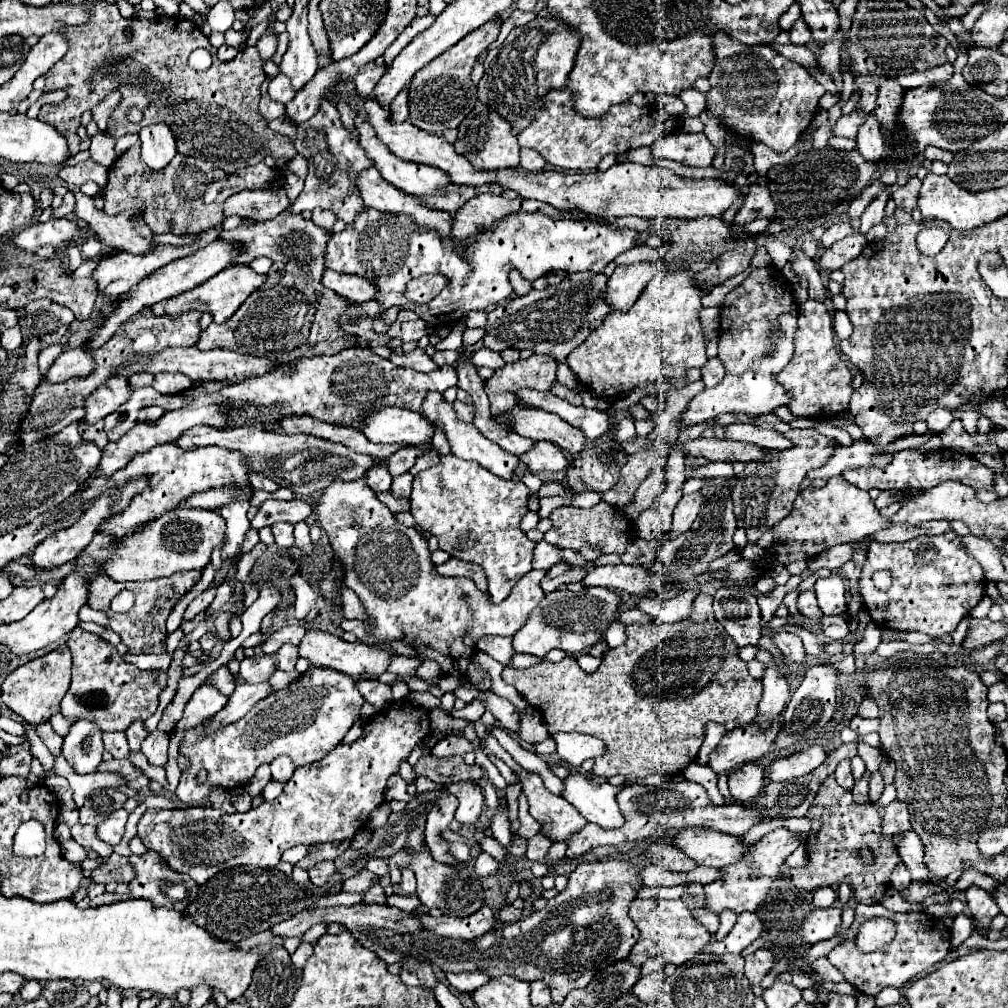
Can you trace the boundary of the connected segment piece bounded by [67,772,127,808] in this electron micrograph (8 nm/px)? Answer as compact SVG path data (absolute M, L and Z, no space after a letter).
M73 772L67 778L69 778L71 790L73 790L73 800L75 800L77 808L83 806L83 798L87 798L93 790L127 786L127 778L117 772L93 772L93 774L85 774L85 776Z

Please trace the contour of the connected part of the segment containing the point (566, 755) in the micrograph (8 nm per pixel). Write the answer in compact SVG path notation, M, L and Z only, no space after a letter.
M553 734L551 736L555 742L555 754L571 764L571 766L581 766L585 760L601 756L601 752L605 752L605 744L601 744L601 740L597 740L595 736L589 734Z

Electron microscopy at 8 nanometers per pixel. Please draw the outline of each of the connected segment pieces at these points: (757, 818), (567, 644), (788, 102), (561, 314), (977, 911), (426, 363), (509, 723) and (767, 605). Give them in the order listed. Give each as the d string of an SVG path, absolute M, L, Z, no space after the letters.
M681 780L681 782L665 782L661 786L645 786L645 784L631 784L625 786L617 794L617 804L625 816L625 826L619 828L617 832L605 832L597 828L595 824L587 824L577 836L571 836L567 842L567 856L579 856L585 852L591 852L597 846L615 846L625 840L629 842L641 842L647 838L653 838L659 832L665 830L683 830L691 826L701 826L701 828L711 828L717 832L733 834L733 836L743 836L749 832L751 826L763 822L767 816L757 810L749 808L743 804L723 804L723 806L713 806L707 798L707 792L703 786Z
M583 588L581 592L571 590L555 590L549 592L543 602L533 610L527 624L513 636L515 652L533 654L537 658L545 656L553 648L561 648L567 654L579 654L595 646L611 622L617 618L617 610L621 606L619 592L611 588Z
M715 32L713 36L713 52L715 52L715 66L709 74L711 92L707 94L707 108L725 124L725 128L745 140L763 142L775 152L789 150L797 138L809 128L815 112L817 102L825 94L825 88L815 82L815 78L797 62L787 60L769 44L745 46L725 32Z
M575 272L557 286L547 286L543 290L533 288L525 296L515 296L509 304L499 304L487 316L485 348L497 352L505 348L529 348L535 354L547 354L565 364L569 352L591 334L589 324L597 318L605 318L613 310L605 302L607 286L603 280L605 276L589 276L585 286L585 272Z
M969 886L965 890L965 898L967 898L969 914L979 920L979 922L975 922L975 926L979 926L979 928L987 928L991 918L995 914L999 914L999 906L997 906L993 894L979 886Z
M415 348L413 352L393 352L393 356L389 358L393 364L397 366L405 366L405 368L413 368L417 372L433 372L437 370L437 364L433 362L433 358L421 350L421 348Z
M481 690L476 700L481 702L485 706L485 710L489 710L499 720L501 726L505 726L507 730L513 730L513 732L519 730L519 716L511 702L507 702L505 698L497 696L491 690Z
M791 576L787 584L775 586L775 588L773 588L771 592L767 592L767 594L757 594L757 602L759 602L759 608L761 608L763 622L769 622L769 620L773 618L775 610L779 608L779 604L781 604L783 598L785 598L785 594L791 592L791 590L795 590L795 588L799 586L799 582L801 582L799 576Z

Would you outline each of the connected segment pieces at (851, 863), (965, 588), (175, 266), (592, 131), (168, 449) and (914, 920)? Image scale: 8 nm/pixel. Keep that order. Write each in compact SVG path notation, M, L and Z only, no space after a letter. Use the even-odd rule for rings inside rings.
M829 776L815 798L815 804L809 808L807 816L815 822L811 824L811 832L807 836L807 866L797 870L795 888L803 892L811 892L823 886L837 888L851 872L855 870L877 870L877 872L891 872L899 862L899 856L893 844L885 844L881 840L881 814L873 804L855 804L849 790L843 790L833 776ZM869 846L875 854L875 864L865 866L861 862L859 850Z
M947 532L941 536L919 536L907 542L871 542L859 586L863 604L879 628L943 636L951 634L959 620L979 604L985 594L985 574L981 564L965 554L959 536ZM875 570L889 570L893 574L893 584L887 592L873 586L871 574Z
M217 238L209 246L199 248L197 252L193 252L193 254L189 254L185 258L173 260L173 264L167 264L165 268L159 268L157 272L153 272L153 276L145 276L145 280L141 280L141 284L137 284L137 288L131 288L127 292L127 300L125 300L125 296L121 296L121 302L117 306L117 312L113 312L113 316L109 316L109 320L103 324L103 328L91 338L89 348L99 348L101 344L105 344L105 340L109 340L109 336L113 336L113 332L117 330L117 326L123 324L125 320L133 318L141 308L153 306L153 304L157 304L161 300L173 298L173 296L177 296L181 292L187 292L187 290L191 290L191 288L207 282L209 278L213 278L215 274L219 274L221 270L225 270L227 266L231 266L233 260L239 256L241 250L243 250L241 244L231 242L231 240Z
M565 88L549 92L545 96L545 108L537 114L537 120L527 126L519 136L519 146L537 150L549 164L567 170L593 170L605 154L623 154L627 150L639 148L643 144L653 144L661 136L661 122L667 122L667 112L661 104L637 108L631 102L613 106L605 118L581 118L573 112L569 104L569 94Z
M167 442L167 444L159 444L159 446L151 448L149 452L137 454L125 468L117 470L109 478L97 476L87 486L87 492L83 494L83 502L101 496L105 490L109 490L113 486L125 484L125 480L131 480L137 476L151 476L151 488L147 488L139 496L135 496L121 514L115 514L101 526L101 532L117 532L117 536L125 536L125 532L129 532L129 528L135 528L137 524L145 524L145 520L155 520L163 512L177 508L177 504L181 500L185 500L185 496L191 496L193 492L201 492L201 490L225 486L225 484L249 486L247 484L249 468L251 468L249 460L245 456L241 456L241 452L237 452L237 450L227 450L227 448L219 448L219 446L197 446L191 450L183 450L175 442Z
M859 904L855 910L855 922L847 930L847 940L843 944L839 944L837 948L833 948L827 958L833 966L837 966L843 972L845 980L849 984L853 984L859 992L869 994L869 996L877 996L887 986L903 988L907 982L913 982L919 976L937 968L937 964L947 956L949 944L951 944L951 932L939 918L927 918L923 914L899 914L899 912L891 912L891 910L883 908L881 904L871 904L871 906ZM875 916L895 920L897 922L897 936L883 950L875 950L871 954L865 954L855 944L857 928L859 928L859 924L863 924L865 920L875 918Z

